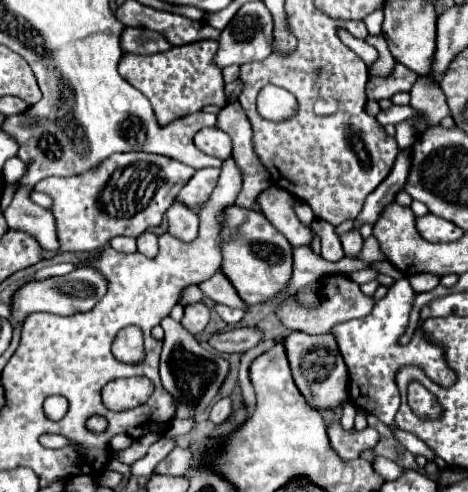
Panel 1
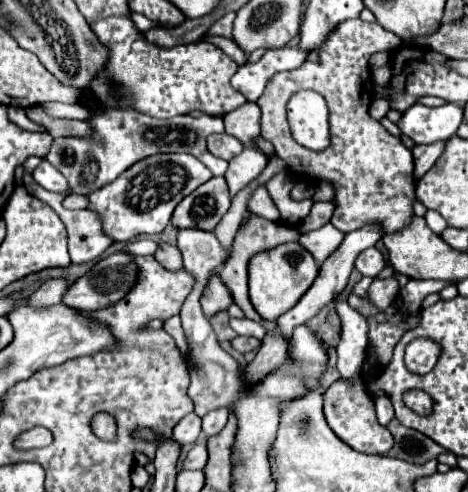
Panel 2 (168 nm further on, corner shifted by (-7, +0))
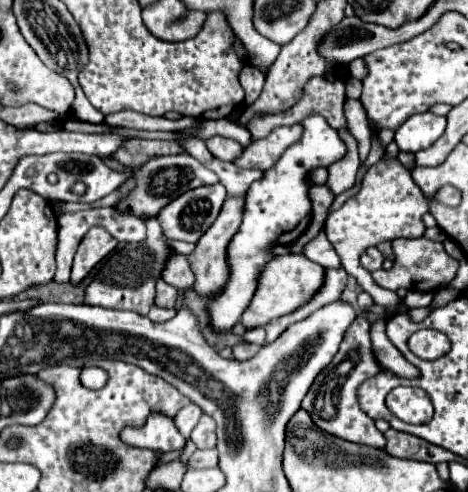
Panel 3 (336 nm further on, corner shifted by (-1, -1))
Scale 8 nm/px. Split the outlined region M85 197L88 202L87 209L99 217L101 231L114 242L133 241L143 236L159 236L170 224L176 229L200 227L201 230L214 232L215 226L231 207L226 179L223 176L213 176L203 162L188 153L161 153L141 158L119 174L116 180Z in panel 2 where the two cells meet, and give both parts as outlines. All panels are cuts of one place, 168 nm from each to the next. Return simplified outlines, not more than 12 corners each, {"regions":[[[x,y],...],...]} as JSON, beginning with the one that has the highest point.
{"regions":[[[188,153],[141,158],[85,195],[114,242],[159,236],[213,177]],[[213,176],[179,202],[170,224],[214,232],[231,207]]]}

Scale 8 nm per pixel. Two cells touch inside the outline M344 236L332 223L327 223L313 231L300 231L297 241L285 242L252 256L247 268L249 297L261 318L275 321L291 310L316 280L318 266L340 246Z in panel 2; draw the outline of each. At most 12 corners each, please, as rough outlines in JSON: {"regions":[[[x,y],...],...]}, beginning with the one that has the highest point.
{"regions":[[[332,223],[300,231],[297,242],[321,265],[345,233]],[[292,241],[258,252],[249,297],[264,320],[291,310],[319,267]]]}

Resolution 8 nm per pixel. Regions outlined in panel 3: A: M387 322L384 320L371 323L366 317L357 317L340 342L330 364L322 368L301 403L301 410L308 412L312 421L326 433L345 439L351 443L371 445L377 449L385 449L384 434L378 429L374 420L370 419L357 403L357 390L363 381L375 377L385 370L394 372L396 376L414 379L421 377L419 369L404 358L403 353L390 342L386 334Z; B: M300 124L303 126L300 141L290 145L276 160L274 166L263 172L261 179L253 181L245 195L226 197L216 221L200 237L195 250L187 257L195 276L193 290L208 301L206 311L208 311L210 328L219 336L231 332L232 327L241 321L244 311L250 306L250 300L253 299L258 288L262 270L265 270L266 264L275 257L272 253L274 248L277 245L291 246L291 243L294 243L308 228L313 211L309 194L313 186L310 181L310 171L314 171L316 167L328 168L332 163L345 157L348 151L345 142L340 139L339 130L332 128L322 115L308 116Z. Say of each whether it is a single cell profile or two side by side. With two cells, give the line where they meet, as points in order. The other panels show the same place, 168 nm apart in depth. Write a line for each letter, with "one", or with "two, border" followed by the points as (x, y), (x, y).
A: two, border (372, 324), (370, 327), (372, 350), (376, 359), (385, 369)
B: two, border (245, 195), (241, 222), (225, 247), (229, 271), (226, 281), (212, 294), (204, 296)

